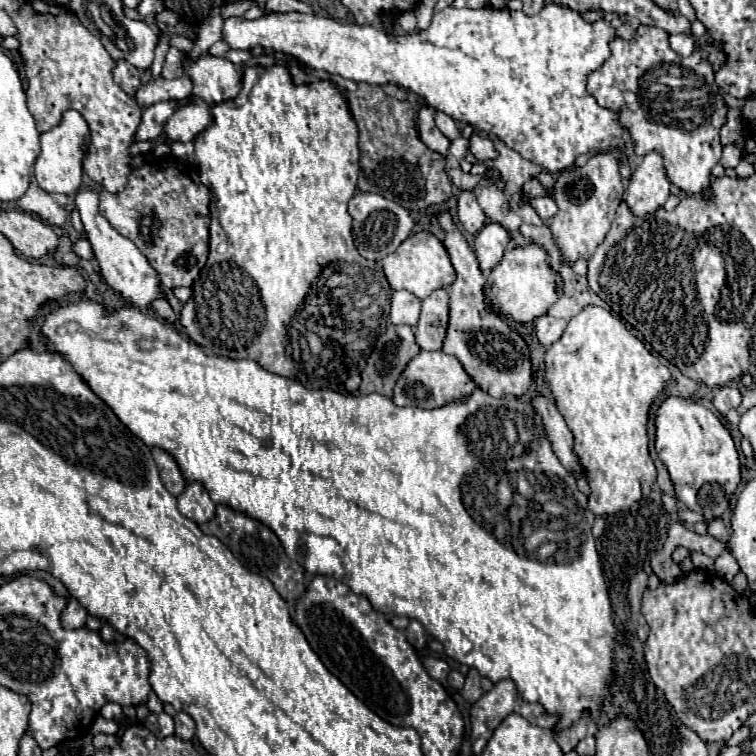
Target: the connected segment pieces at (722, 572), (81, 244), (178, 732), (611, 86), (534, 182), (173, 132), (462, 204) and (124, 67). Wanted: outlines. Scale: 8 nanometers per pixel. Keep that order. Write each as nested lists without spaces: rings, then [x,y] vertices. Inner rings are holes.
[[[723,552],[723,554],[715,560],[714,571],[717,576],[729,583],[739,572],[739,566],[737,566],[735,558],[733,558],[729,552]]]
[[[81,238],[81,240],[77,240],[77,242],[73,244],[73,252],[75,252],[79,258],[83,258],[83,260],[89,260],[89,258],[93,258],[91,246],[89,246],[89,242],[87,242],[85,238]]]
[[[179,712],[175,716],[175,736],[177,738],[185,738],[187,742],[193,740],[195,736],[195,722],[187,712]]]
[[[643,26],[635,34],[633,40],[615,38],[611,42],[611,58],[589,76],[589,92],[595,100],[611,108],[619,114],[621,126],[631,130],[633,146],[637,156],[645,156],[655,150],[663,154],[667,178],[679,186],[683,192],[699,196],[709,190],[711,170],[719,164],[721,158],[721,142],[719,128],[725,122],[725,104],[715,84],[715,72],[707,62],[705,50],[695,50],[689,58],[679,58],[671,46],[669,36],[655,26]],[[675,78],[681,78],[675,80]],[[661,86],[683,90],[687,94],[683,106],[679,106],[681,114],[675,118],[675,124],[661,120]],[[693,124],[693,130],[685,130],[683,126]]]
[[[531,178],[529,182],[525,182],[525,184],[523,184],[523,192],[527,194],[527,198],[529,198],[529,200],[533,200],[533,198],[539,198],[539,196],[545,196],[545,194],[547,194],[547,190],[541,186],[541,182],[539,182],[537,178]]]
[[[191,102],[185,106],[179,106],[175,114],[165,122],[163,134],[171,142],[189,142],[193,140],[205,126],[211,122],[211,112],[205,102]]]
[[[461,190],[459,194],[459,220],[465,226],[467,232],[477,234],[483,226],[483,222],[487,222],[485,212],[481,210],[481,206],[477,204],[477,196],[473,190]]]
[[[115,62],[113,72],[113,80],[129,94],[133,96],[135,90],[143,84],[141,82],[141,70],[137,70],[135,66],[129,66],[129,62]]]

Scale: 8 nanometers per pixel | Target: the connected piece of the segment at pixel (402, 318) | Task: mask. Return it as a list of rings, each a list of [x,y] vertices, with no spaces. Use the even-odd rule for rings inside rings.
[[[399,290],[391,296],[391,312],[389,320],[393,324],[407,324],[415,326],[419,320],[419,298],[407,290]]]

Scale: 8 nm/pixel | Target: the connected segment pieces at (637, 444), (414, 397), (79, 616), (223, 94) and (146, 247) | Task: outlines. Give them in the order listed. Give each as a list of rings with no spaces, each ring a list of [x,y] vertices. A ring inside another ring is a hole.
[[[585,306],[569,320],[563,336],[547,350],[545,364],[545,382],[575,436],[575,454],[587,472],[591,512],[609,516],[627,510],[651,490],[657,476],[649,456],[647,420],[653,400],[675,384],[671,370],[631,334],[625,320],[601,306]]]
[[[441,350],[437,352],[419,352],[405,368],[401,378],[397,380],[393,402],[397,406],[419,406],[419,408],[439,408],[453,400],[467,398],[477,384],[465,372],[461,362],[455,356],[449,356]]]
[[[69,598],[65,610],[61,612],[61,626],[81,628],[81,626],[85,626],[85,618],[87,618],[87,610],[75,598]]]
[[[201,54],[191,60],[183,56],[183,68],[193,82],[193,96],[207,104],[231,100],[239,94],[241,72],[229,60],[211,54]]]
[[[165,158],[157,162],[147,162],[141,166],[133,166],[131,174],[127,178],[125,190],[111,194],[105,188],[99,186],[99,206],[103,210],[103,216],[107,222],[125,238],[137,244],[141,254],[149,260],[149,264],[159,272],[161,284],[169,290],[185,286],[189,288],[193,280],[197,280],[197,274],[203,270],[209,254],[209,204],[211,204],[211,192],[207,186],[199,180],[199,170],[195,164],[185,164],[175,158]]]

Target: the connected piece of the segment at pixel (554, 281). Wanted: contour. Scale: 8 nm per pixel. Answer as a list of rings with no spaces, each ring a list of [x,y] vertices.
[[[525,244],[507,250],[503,260],[491,270],[487,280],[487,302],[493,304],[493,308],[499,306],[503,316],[509,316],[523,324],[535,320],[541,314],[547,314],[547,310],[563,294],[561,276],[555,270],[551,270],[547,262],[547,250],[539,244]]]

